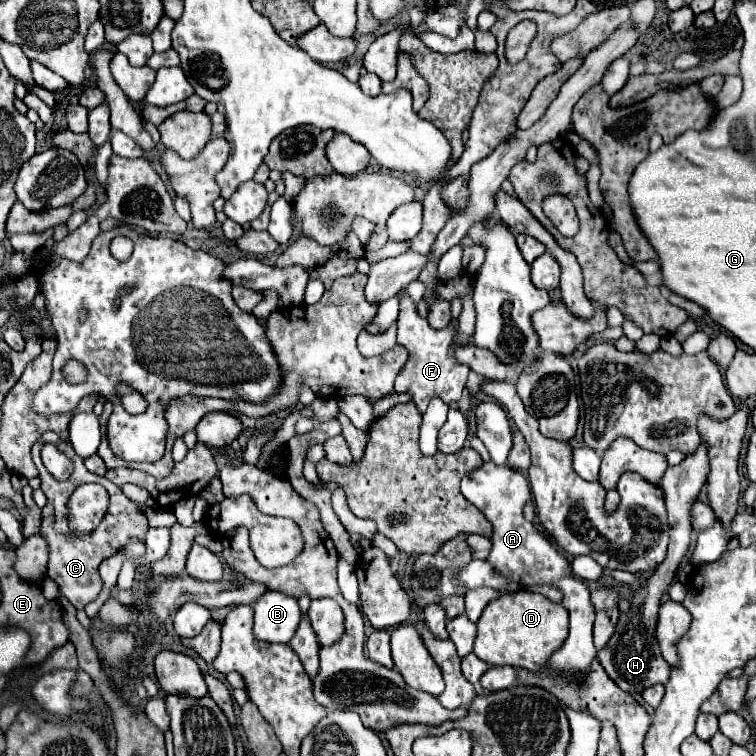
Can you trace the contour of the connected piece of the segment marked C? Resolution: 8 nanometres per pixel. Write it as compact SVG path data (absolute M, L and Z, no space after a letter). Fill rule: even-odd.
M44 432L32 446L32 458L34 458L34 464L40 472L40 482L42 482L42 492L46 494L48 502L46 506L42 508L42 526L40 526L40 532L44 534L44 538L48 540L48 546L50 546L50 560L48 560L48 576L60 586L60 594L72 604L76 606L78 610L82 610L88 602L94 602L98 598L98 594L102 592L102 580L98 576L98 566L102 560L106 558L112 558L118 550L122 550L126 544L130 544L130 540L140 540L144 542L146 540L146 530L148 530L148 520L144 516L144 510L140 510L132 500L128 500L122 490L108 482L104 476L96 476L92 472L86 470L84 466L84 458L76 456L74 448L64 442L60 436L56 436L56 432ZM46 442L52 442L56 444L62 452L66 452L72 460L74 460L74 472L72 476L66 480L66 482L58 482L54 480L48 470L44 468L42 464L42 458L40 458L40 448L42 444ZM86 482L96 482L96 484L102 484L109 494L110 504L106 515L102 522L96 528L96 534L94 536L72 536L68 532L68 522L66 522L66 502L70 498L70 494L80 486L80 484L86 484Z

